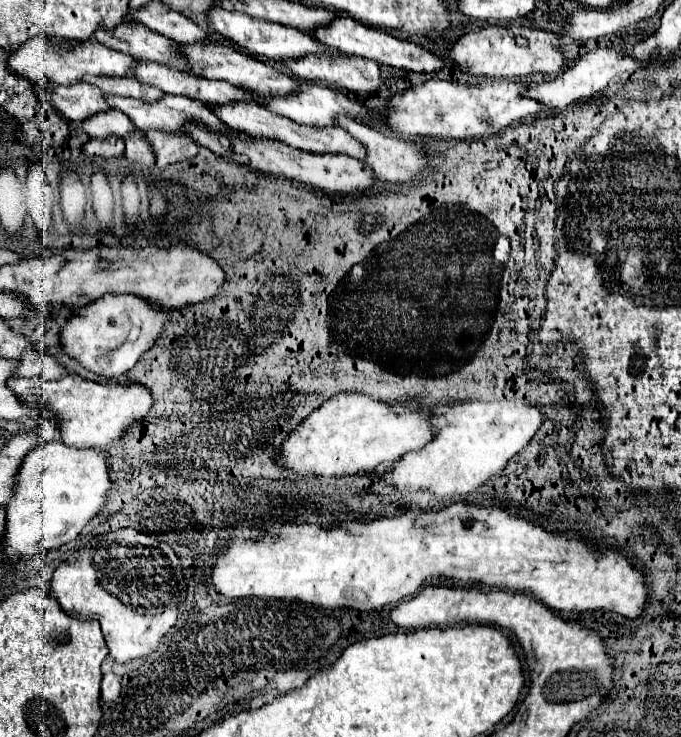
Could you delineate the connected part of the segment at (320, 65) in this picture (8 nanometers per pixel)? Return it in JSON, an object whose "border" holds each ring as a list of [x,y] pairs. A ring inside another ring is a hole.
{"border":[[[311,55],[307,59],[297,59],[297,61],[285,61],[285,65],[293,71],[295,77],[301,79],[309,79],[321,85],[327,85],[331,89],[339,89],[339,91],[347,91],[347,93],[375,93],[383,79],[381,79],[381,71],[379,65],[375,61],[363,59],[363,57],[329,57],[329,55]]]}

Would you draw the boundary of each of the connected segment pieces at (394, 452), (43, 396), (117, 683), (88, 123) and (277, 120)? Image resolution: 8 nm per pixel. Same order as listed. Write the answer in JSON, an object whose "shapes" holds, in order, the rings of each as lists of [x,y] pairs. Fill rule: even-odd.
{"shapes":[[[[339,393],[317,407],[297,425],[281,445],[277,463],[301,475],[355,475],[395,463],[403,453],[417,451],[431,441],[431,425],[423,411],[391,407],[375,397]]],[[[65,375],[57,381],[45,381],[41,377],[11,377],[9,387],[27,403],[39,403],[51,407],[61,421],[61,439],[75,447],[105,447],[121,439],[133,425],[143,423],[145,415],[153,407],[153,397],[141,383],[95,383],[79,375]]],[[[105,673],[101,683],[101,699],[103,701],[115,701],[121,693],[121,677],[115,673]]],[[[113,109],[107,113],[97,113],[91,119],[85,119],[81,127],[95,139],[109,139],[109,137],[125,139],[127,135],[133,135],[137,131],[137,127],[127,115]]],[[[229,103],[223,107],[213,107],[215,115],[219,115],[223,119],[223,123],[231,123],[231,127],[237,127],[237,131],[247,133],[249,137],[255,139],[269,139],[269,141],[279,141],[279,143],[289,143],[295,149],[307,151],[307,153],[341,153],[341,155],[349,155],[355,159],[365,159],[367,157],[367,149],[363,147],[363,143],[359,143],[355,137],[351,137],[345,129],[341,127],[311,127],[311,125],[299,125],[287,117],[279,117],[273,111],[269,111],[267,107],[259,105],[259,103]]]]}

